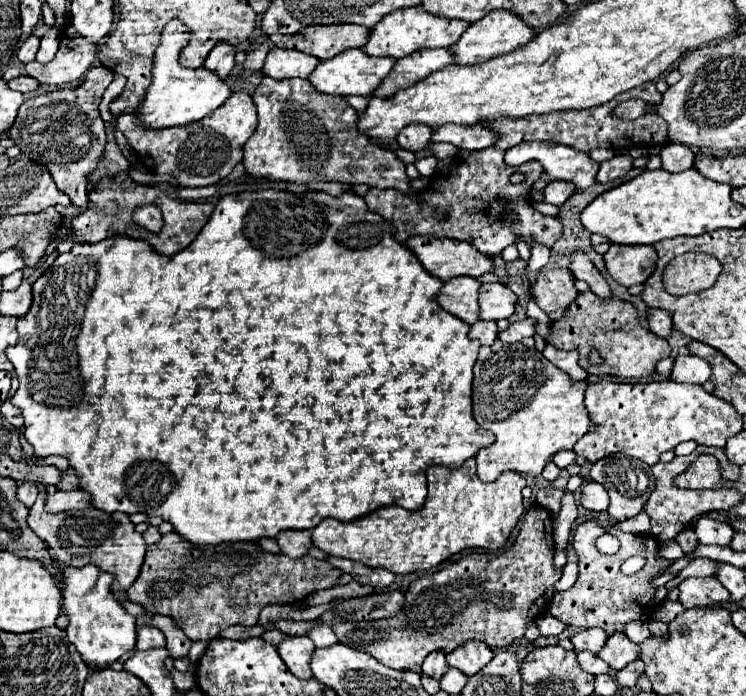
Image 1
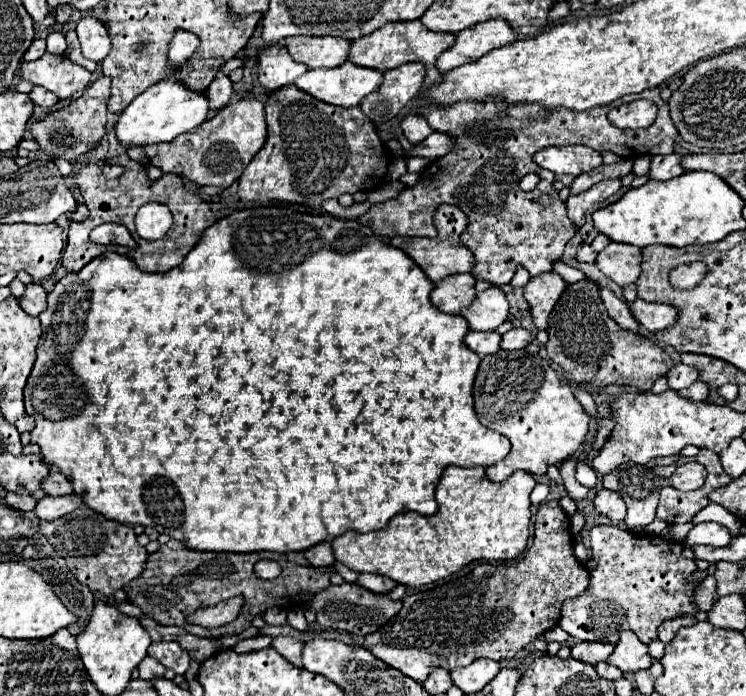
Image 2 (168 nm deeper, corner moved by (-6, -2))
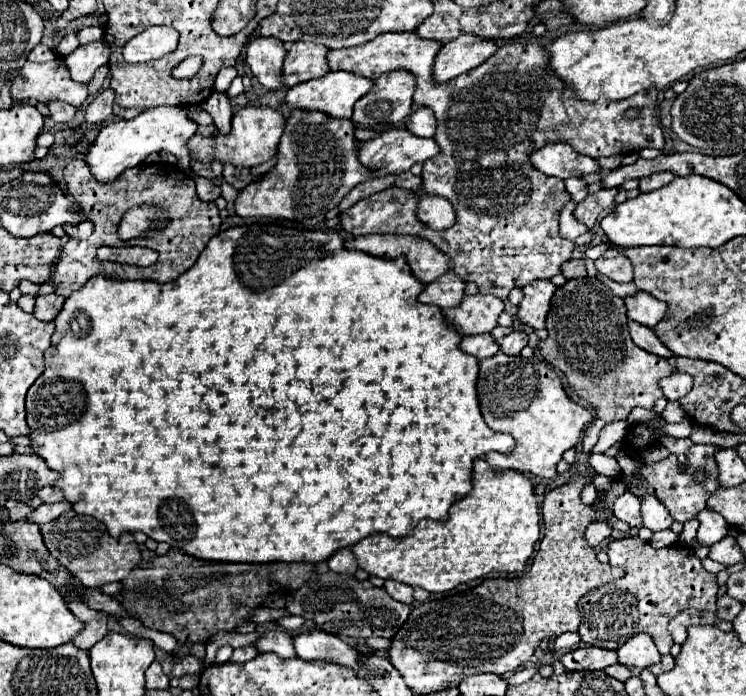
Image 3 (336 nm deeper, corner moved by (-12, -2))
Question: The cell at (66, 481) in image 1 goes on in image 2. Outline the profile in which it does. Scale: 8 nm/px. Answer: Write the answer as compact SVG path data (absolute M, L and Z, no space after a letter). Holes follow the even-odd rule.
M52 471L44 481L42 481L42 491L50 497L62 497L72 493L72 483L58 471Z

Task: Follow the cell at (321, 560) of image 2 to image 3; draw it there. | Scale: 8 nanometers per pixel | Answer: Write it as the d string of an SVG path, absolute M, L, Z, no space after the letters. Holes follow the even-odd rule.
M348 547L336 551L332 557L328 557L326 565L330 571L336 571L336 573L354 573L358 569L356 559Z

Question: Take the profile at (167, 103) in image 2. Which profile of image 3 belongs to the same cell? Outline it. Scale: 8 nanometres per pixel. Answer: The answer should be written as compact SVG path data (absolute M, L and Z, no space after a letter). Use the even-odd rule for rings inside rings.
M186 105L148 107L140 115L136 115L134 119L118 121L118 123L104 127L98 133L94 145L90 147L86 161L88 161L94 177L98 177L98 181L112 181L124 169L140 165L150 153L162 151L162 149L174 153L178 157L180 167L188 169L190 157L188 157L186 141L196 133L196 129L198 129L198 125L196 125L196 121L190 119L190 107L186 107Z

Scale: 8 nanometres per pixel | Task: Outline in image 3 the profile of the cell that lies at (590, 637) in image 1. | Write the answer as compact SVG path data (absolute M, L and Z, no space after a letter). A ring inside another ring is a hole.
M578 647L562 655L560 661L564 663L566 671L596 671L614 665L618 659L616 659L616 651L608 651L600 647Z

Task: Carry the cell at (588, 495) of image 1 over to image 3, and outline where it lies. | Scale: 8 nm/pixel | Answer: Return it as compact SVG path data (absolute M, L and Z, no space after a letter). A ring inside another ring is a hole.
M626 491L624 495L620 495L616 501L614 501L614 507L612 507L614 515L620 519L620 521L626 521L628 525L642 525L642 517L640 517L640 501L634 493Z

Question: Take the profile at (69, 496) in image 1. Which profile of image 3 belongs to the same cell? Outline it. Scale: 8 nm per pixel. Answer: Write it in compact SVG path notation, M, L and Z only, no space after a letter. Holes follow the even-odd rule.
M60 501L60 503L42 503L38 509L34 509L30 515L28 515L28 521L34 521L38 525L44 525L48 521L54 521L56 517L60 517L62 513L70 511L72 509L72 503L68 501Z

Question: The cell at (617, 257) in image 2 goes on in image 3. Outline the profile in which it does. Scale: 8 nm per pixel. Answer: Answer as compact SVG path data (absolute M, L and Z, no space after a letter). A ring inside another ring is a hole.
M610 247L600 259L596 259L596 269L618 283L630 283L634 279L634 267L620 247Z

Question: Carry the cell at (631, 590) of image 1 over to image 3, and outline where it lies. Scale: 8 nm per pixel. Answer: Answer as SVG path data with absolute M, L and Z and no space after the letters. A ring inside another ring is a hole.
M624 537L624 539L614 539L608 545L608 557L610 557L610 565L616 565L620 569L624 569L624 577L610 581L598 589L588 591L580 601L578 601L578 609L582 613L582 625L578 629L580 639L586 645L594 645L594 647L606 647L606 649L618 649L620 645L624 645L630 637L638 635L638 633L648 633L658 651L662 655L666 655L670 651L670 647L674 645L670 633L668 633L668 621L682 609L694 607L698 611L716 611L716 593L718 593L718 585L716 585L716 575L708 573L700 559L694 555L694 549L686 547L686 545L674 545L674 547L664 547L664 549L654 549L650 543L638 539L638 537Z

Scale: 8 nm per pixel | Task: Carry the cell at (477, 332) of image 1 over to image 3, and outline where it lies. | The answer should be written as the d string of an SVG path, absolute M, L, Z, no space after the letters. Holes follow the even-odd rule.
M482 333L482 335L466 335L462 339L462 351L468 355L482 359L488 359L492 355L496 355L500 351L500 345L496 343L496 339L490 333Z

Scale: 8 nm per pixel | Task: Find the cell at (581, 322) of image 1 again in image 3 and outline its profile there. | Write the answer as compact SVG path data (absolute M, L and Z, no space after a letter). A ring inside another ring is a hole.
M596 277L570 279L566 285L558 287L546 319L546 329L548 339L538 345L542 357L566 375L572 391L586 399L598 415L582 439L582 451L586 455L590 455L604 425L626 419L632 407L652 409L662 397L658 383L672 373L668 359L652 355L632 343L626 331L624 301L612 295Z

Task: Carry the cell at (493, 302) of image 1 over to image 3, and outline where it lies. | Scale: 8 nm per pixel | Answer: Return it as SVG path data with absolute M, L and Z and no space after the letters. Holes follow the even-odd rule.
M472 295L466 297L456 309L444 311L446 321L464 335L490 333L498 325L498 317L504 311L504 301L496 295Z

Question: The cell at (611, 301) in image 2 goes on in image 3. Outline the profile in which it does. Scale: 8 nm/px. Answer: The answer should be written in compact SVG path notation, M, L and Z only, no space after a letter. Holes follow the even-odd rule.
M628 319L628 331L630 331L632 341L634 341L638 347L642 347L642 349L646 349L646 351L650 351L650 353L654 353L654 355L660 355L660 357L672 357L670 349L666 349L666 347L658 341L658 337L654 335L652 329L648 329L648 327L644 327L644 325L634 323L634 321Z

